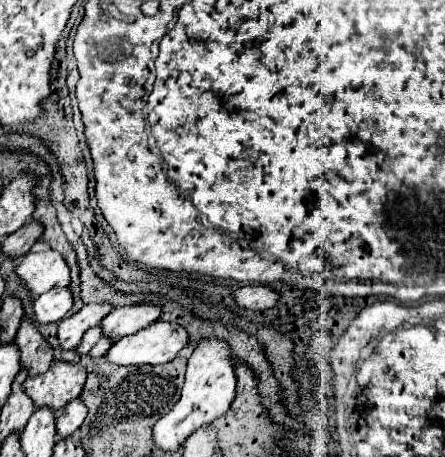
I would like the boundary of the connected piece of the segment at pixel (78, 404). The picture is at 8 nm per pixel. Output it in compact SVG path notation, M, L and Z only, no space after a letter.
M79 398L69 402L57 416L57 434L59 434L59 438L67 438L67 436L75 434L79 430L79 426L83 424L85 416L87 416L87 408L83 406L83 402Z

